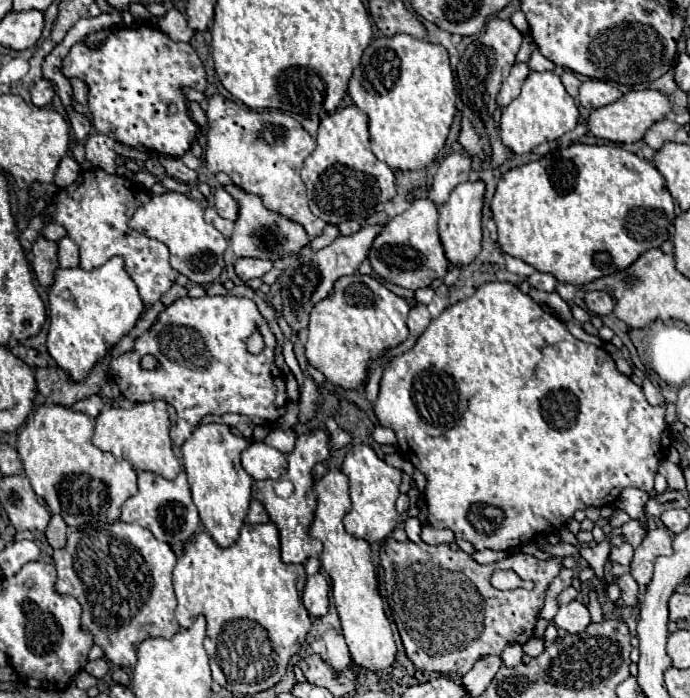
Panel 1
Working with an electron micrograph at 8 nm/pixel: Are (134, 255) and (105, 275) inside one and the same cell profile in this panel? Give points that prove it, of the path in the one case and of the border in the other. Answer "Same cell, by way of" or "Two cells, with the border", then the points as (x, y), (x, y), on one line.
Two cells, with the border (80, 266), (81, 269), (90, 271), (91, 269), (101, 267), (101, 265), (104, 265), (113, 257), (123, 256), (128, 276), (135, 281), (137, 287)

